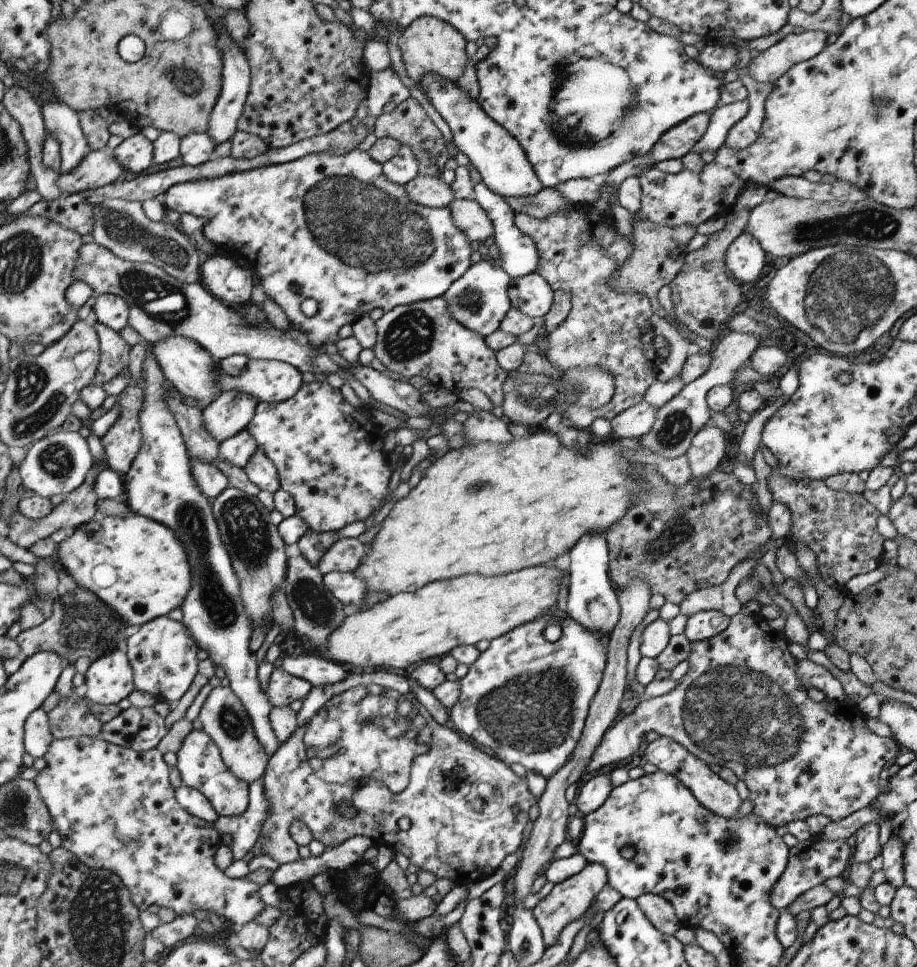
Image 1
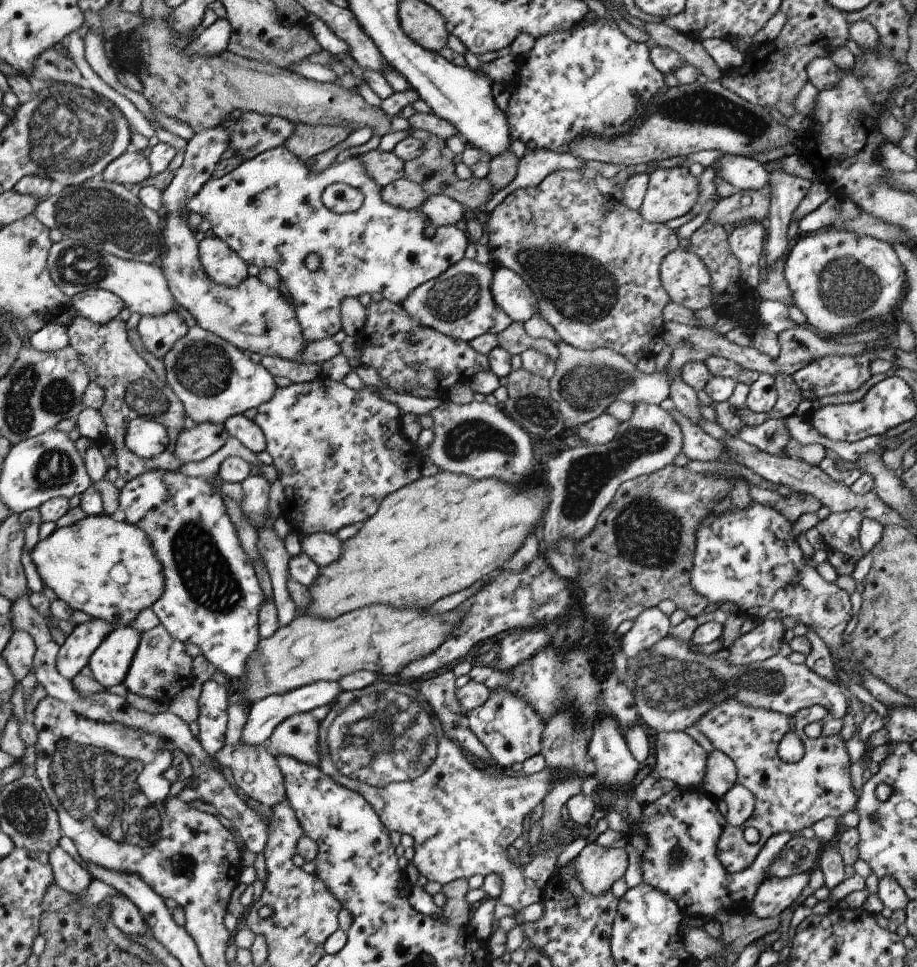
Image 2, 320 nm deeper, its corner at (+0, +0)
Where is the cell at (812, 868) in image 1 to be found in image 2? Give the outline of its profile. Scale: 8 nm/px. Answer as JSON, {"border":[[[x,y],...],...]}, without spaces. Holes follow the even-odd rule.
{"border":[[[798,873],[786,878],[770,877],[760,883],[750,904],[750,912],[759,919],[780,916],[809,884],[809,874]]]}

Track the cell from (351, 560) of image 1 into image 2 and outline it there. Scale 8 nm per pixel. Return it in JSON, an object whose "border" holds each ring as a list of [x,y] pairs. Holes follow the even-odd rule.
{"border":[[[314,533],[300,540],[302,550],[319,566],[333,564],[340,558],[340,542],[334,534]]]}

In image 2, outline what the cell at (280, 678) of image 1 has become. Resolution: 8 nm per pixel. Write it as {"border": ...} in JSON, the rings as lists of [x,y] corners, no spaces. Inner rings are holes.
{"border":[[[318,681],[311,685],[306,685],[289,693],[283,695],[270,695],[263,698],[261,701],[248,705],[247,721],[244,725],[241,742],[246,745],[258,746],[265,745],[270,735],[274,732],[274,729],[283,720],[286,720],[293,714],[311,712],[318,706],[330,705],[335,701],[335,698],[344,692],[341,684],[338,681]]]}

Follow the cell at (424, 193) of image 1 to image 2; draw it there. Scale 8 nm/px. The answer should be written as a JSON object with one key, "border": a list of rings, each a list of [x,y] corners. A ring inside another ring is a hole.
{"border":[[[404,177],[386,185],[381,190],[384,202],[406,210],[419,209],[428,198],[421,184],[409,181]]]}

